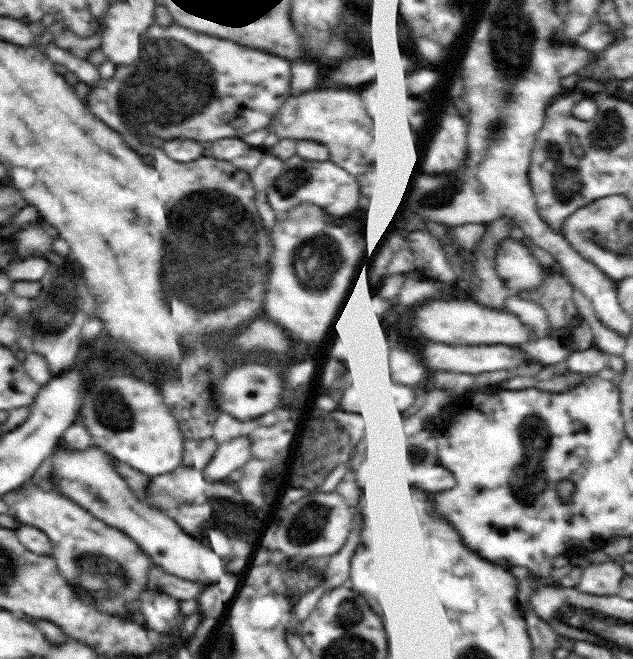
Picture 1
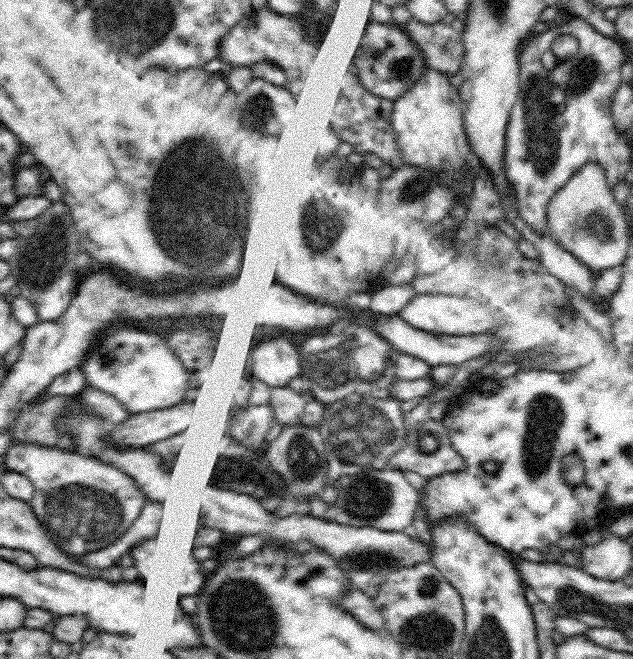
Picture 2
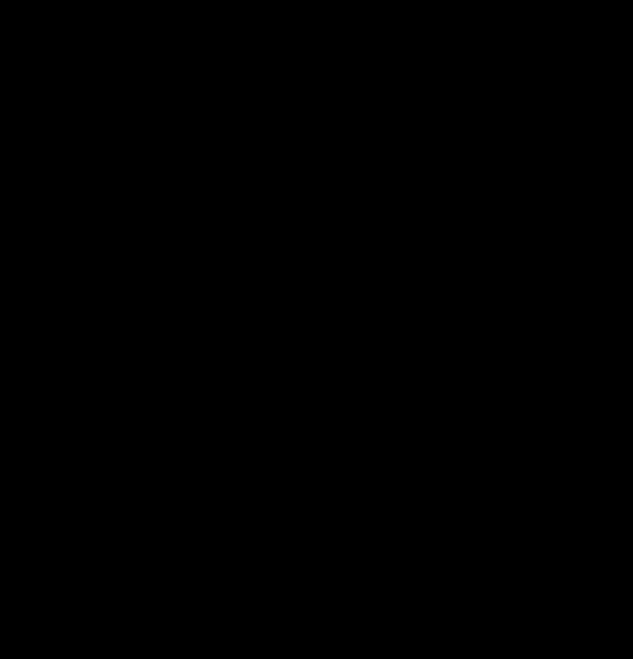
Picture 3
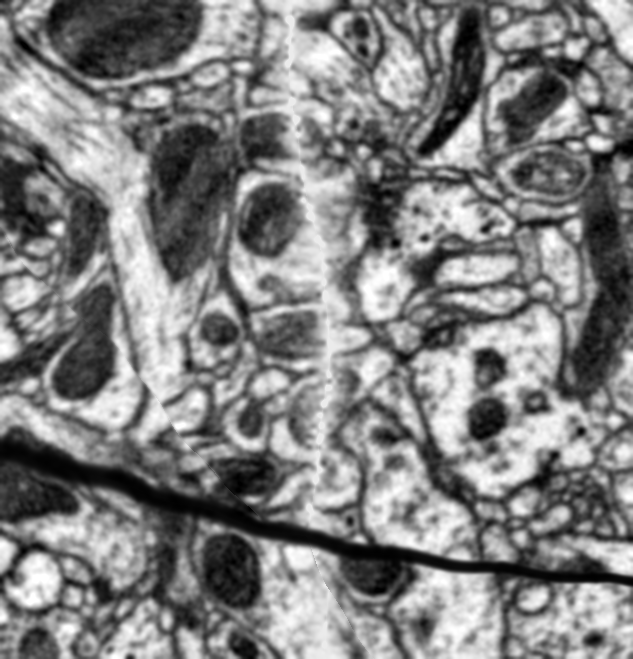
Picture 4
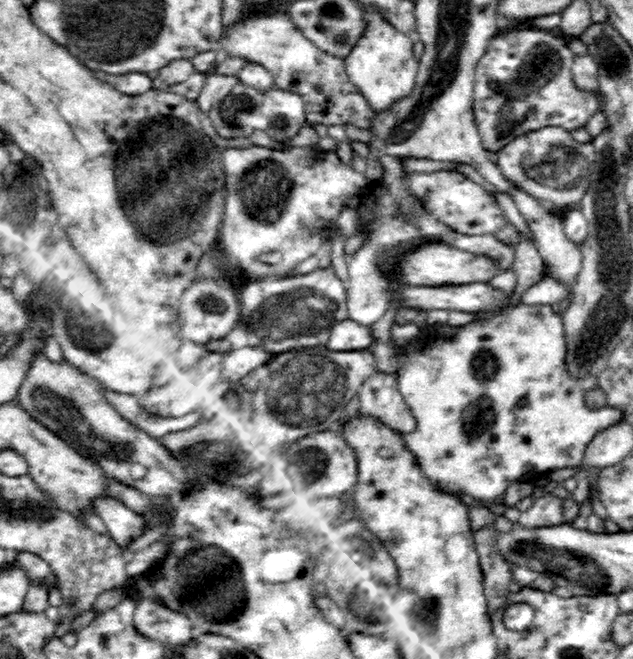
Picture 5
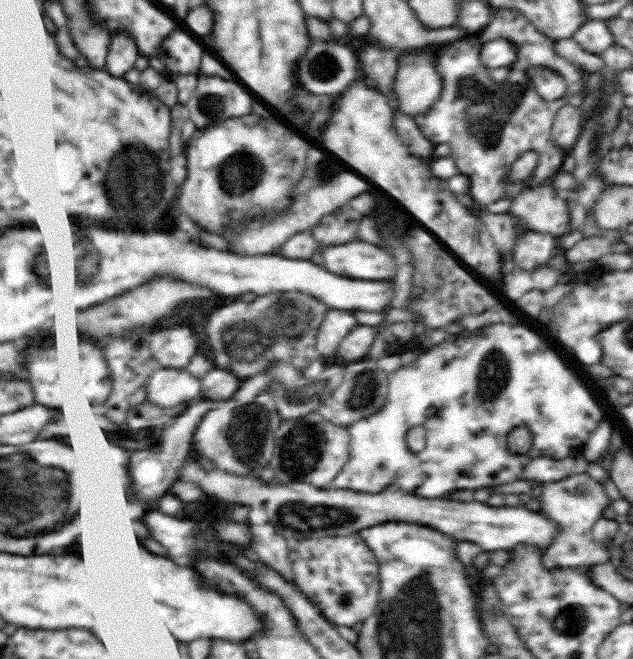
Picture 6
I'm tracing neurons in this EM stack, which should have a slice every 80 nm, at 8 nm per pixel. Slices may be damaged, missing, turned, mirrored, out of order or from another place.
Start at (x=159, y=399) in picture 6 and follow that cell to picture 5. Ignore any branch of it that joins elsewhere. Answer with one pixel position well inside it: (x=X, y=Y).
(x=235, y=367)

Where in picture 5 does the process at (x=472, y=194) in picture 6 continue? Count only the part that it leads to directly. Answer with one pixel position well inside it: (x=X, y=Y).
(x=525, y=82)

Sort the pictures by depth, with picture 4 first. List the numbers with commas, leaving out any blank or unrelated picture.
4, 5, 1, 2, 6

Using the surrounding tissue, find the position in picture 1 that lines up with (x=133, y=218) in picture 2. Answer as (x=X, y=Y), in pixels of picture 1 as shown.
(x=147, y=284)

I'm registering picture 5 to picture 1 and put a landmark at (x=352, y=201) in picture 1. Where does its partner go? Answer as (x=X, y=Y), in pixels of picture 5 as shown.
(x=297, y=124)

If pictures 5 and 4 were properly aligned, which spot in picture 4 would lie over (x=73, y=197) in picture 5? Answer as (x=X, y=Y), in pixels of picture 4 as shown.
(x=122, y=237)

